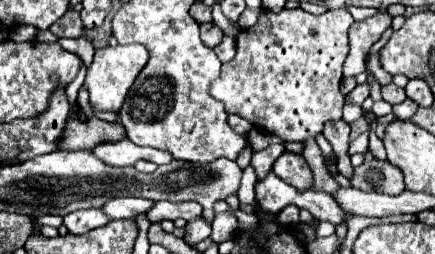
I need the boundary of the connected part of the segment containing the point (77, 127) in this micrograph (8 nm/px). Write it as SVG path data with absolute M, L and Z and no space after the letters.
M68 118L66 128L62 132L60 150L92 150L102 142L118 142L124 140L126 132L118 122L106 122L100 118L76 120Z

